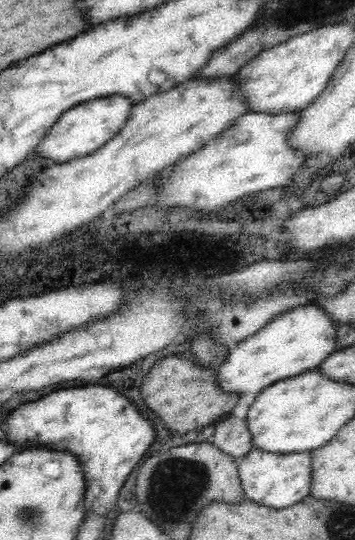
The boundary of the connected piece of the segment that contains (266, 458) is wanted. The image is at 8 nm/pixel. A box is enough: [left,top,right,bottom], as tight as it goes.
[238,448,312,509]

